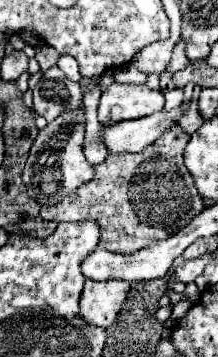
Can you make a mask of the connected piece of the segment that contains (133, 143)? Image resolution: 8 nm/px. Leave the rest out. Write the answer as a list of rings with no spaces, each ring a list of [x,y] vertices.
[[[187,84],[183,88],[183,94],[185,94],[183,102],[171,112],[159,110],[141,120],[125,120],[121,124],[107,126],[103,130],[105,146],[111,152],[141,152],[145,146],[153,144],[159,136],[163,136],[163,132],[167,132],[171,126],[179,122],[179,118],[185,114],[191,102],[193,84]]]

